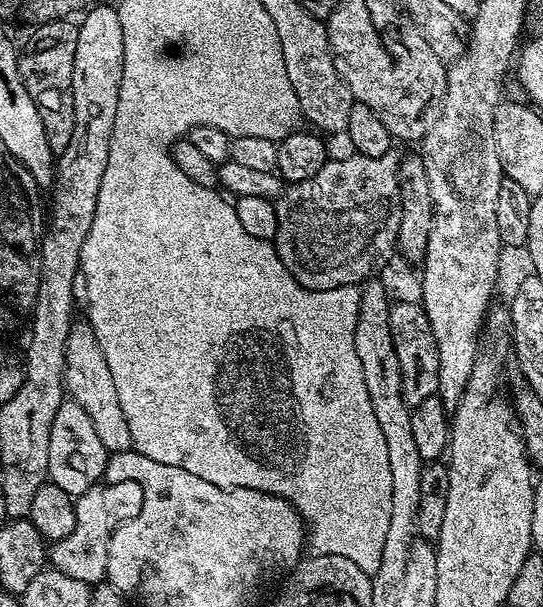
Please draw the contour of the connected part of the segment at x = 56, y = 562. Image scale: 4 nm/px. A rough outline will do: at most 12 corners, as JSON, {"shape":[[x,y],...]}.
{"shape":[[96,484],[76,525],[50,548],[51,567],[83,584],[107,577],[112,529],[130,491]]}

